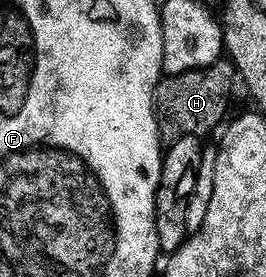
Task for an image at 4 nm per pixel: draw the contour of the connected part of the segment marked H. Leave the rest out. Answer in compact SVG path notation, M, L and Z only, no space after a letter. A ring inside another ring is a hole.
M228 59L216 61L207 67L162 76L157 82L155 94L155 109L159 114L160 124L170 125L181 133L211 132L217 124L220 126L226 120L229 96L233 93L233 77L235 81L233 62Z

